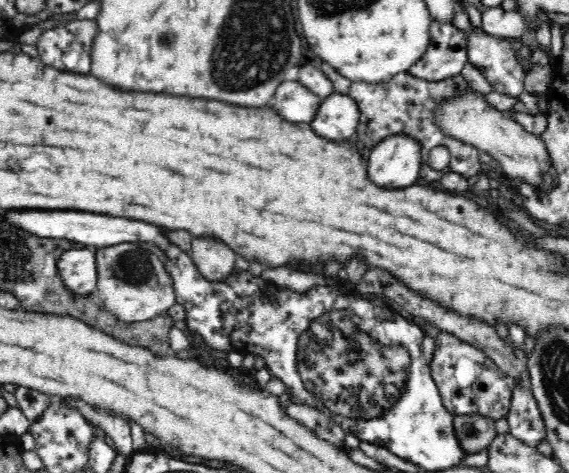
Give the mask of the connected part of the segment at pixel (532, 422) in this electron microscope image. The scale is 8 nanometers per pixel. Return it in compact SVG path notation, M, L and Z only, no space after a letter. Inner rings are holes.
M516 385L511 401L511 411L507 415L509 431L513 437L529 447L537 448L545 440L547 428L537 400L530 390Z

